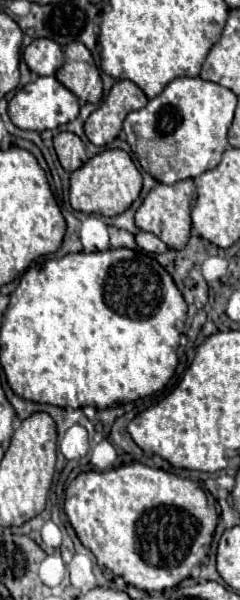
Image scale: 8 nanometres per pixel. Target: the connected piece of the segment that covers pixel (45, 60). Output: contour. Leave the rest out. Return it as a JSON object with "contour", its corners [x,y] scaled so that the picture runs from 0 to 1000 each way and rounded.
{"contour":[[[150,63],[125,77],[100,80],[100,103],[117,107],[125,120],[158,127],[225,127],[258,110],[267,93],[233,70],[200,63]]]}

